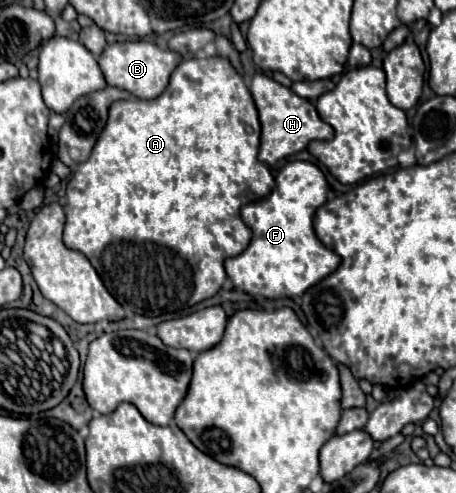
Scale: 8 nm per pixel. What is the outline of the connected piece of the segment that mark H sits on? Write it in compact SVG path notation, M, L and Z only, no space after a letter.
M256 74L250 84L250 92L254 96L258 114L260 114L260 124L262 124L262 136L260 136L260 154L258 158L266 164L276 164L278 160L296 154L308 146L312 140L332 140L334 138L334 128L326 124L316 108L306 100L294 94L290 88L278 84L276 80L268 78L266 74Z

